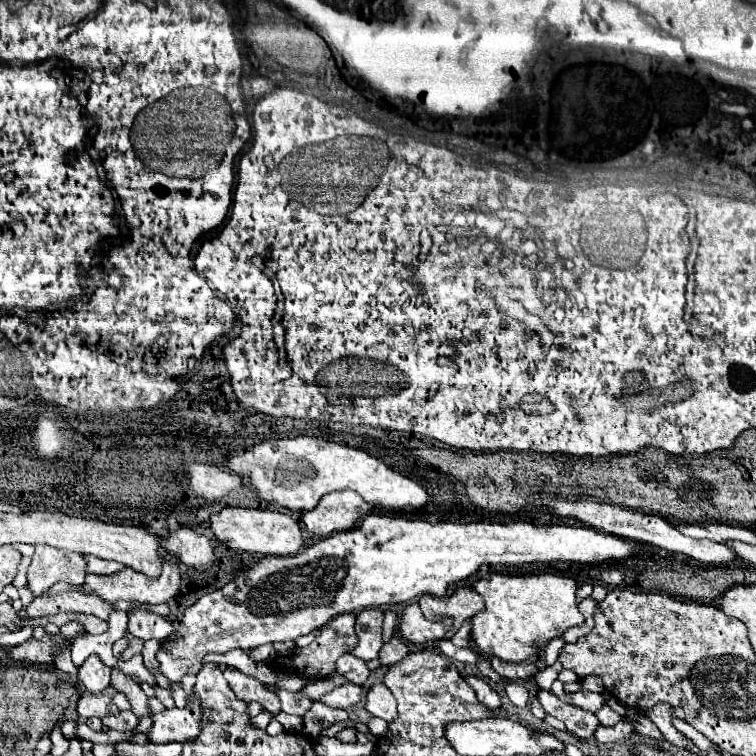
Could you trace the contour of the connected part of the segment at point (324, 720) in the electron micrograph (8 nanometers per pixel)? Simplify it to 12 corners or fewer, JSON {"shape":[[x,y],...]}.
{"shape":[[315,702],[303,718],[303,734],[317,740],[321,732],[349,714]]}

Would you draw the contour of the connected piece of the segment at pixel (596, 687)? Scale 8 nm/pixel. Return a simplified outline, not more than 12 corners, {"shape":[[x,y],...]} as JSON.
{"shape":[[588,676],[582,680],[582,687],[588,691],[603,693],[601,678]]}

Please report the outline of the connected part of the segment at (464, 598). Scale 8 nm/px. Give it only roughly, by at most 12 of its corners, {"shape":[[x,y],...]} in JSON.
{"shape":[[461,586],[445,598],[421,596],[423,616],[453,618],[445,640],[467,618],[483,610],[473,588]]}

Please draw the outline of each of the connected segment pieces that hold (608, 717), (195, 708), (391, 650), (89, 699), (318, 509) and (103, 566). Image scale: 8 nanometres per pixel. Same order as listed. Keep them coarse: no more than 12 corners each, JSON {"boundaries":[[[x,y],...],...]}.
{"boundaries":[[[603,706],[595,716],[601,724],[617,724],[621,716]],[[197,696],[189,708],[153,714],[151,744],[187,742],[201,732]],[[399,636],[379,650],[381,666],[389,668],[409,654]],[[83,694],[77,704],[81,718],[119,714],[105,694]],[[357,492],[325,494],[301,520],[313,536],[355,528],[371,506]],[[87,558],[91,574],[115,574],[125,566],[115,560]]]}

